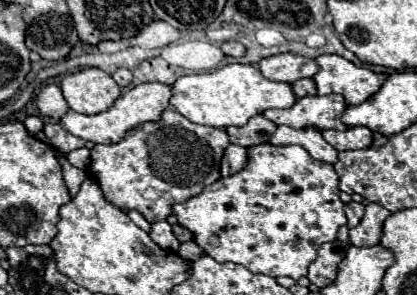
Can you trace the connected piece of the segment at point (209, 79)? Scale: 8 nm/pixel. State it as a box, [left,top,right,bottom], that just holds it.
[169,63,297,129]

